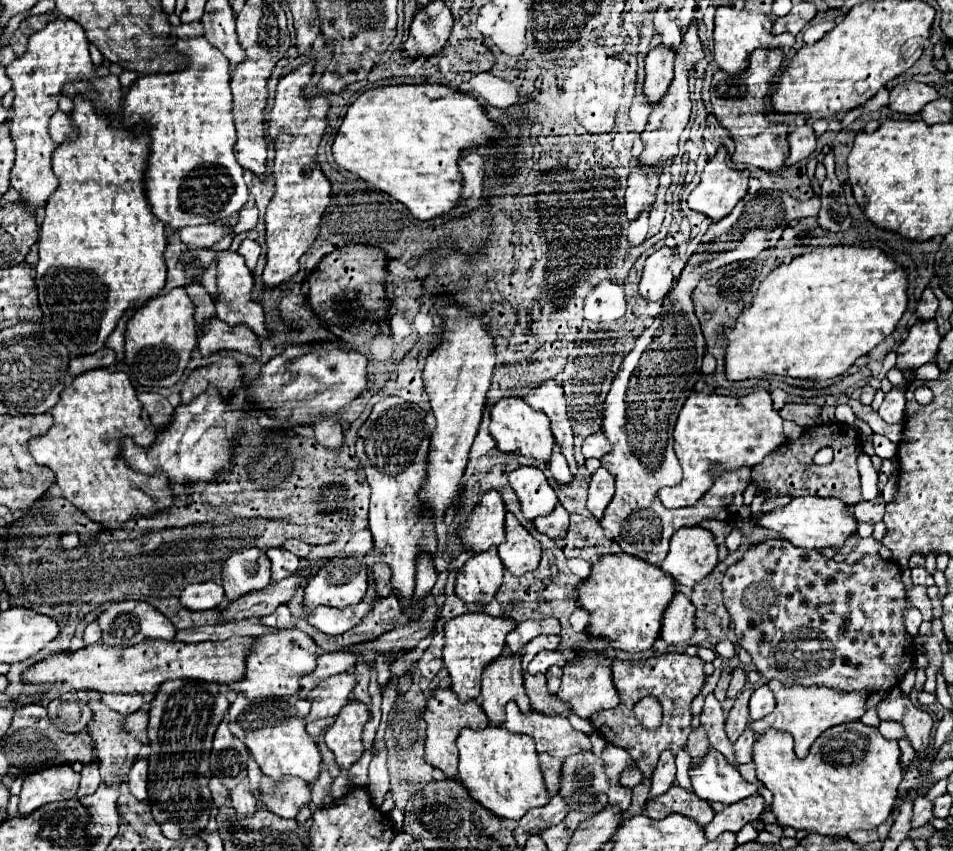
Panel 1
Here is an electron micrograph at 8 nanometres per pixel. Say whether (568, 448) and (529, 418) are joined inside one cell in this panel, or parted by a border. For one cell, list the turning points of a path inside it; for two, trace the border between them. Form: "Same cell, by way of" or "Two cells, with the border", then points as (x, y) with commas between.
Two cells, with the border (524, 398), (524, 401), (532, 409), (537, 409), (544, 413), (545, 416), (548, 416), (549, 424), (555, 437), (555, 444)

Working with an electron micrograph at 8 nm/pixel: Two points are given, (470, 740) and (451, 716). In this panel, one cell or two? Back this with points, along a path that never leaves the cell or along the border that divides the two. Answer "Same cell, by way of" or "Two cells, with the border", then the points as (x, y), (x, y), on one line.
Two cells, with the border (459, 780), (459, 749), (457, 748), (457, 740), (460, 736), (460, 733), (465, 728), (473, 730), (482, 730), (486, 727), (489, 727), (490, 724)

